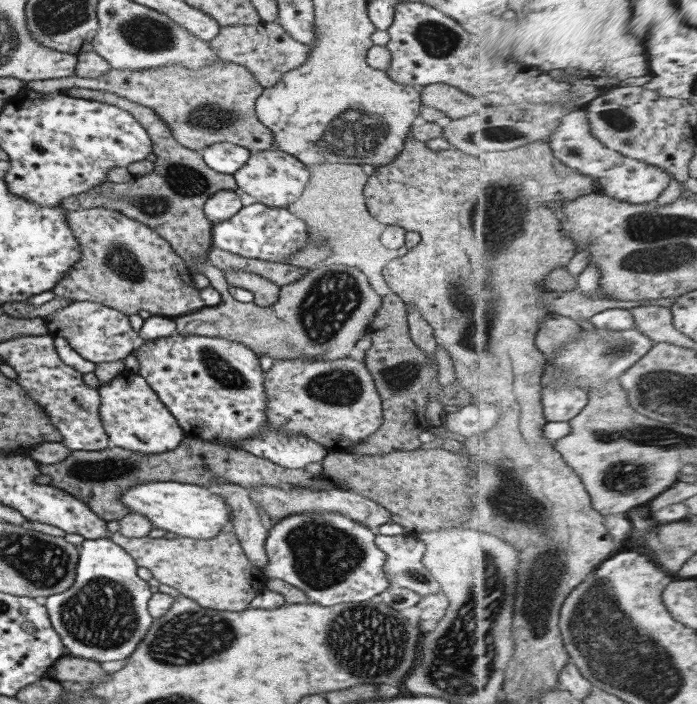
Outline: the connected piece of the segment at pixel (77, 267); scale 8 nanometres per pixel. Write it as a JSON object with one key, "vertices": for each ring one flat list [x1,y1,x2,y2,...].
{"vertices":[[105,208,89,210,65,211,67,228,79,244,81,255,78,262,63,274,57,284,51,288,53,294,63,297,67,302,89,301,98,302,131,316,139,310,145,310,150,315,177,317,197,311,204,306,198,290,192,286,192,277,185,262,175,254,167,240,163,240,152,228,123,216,120,212]]}

